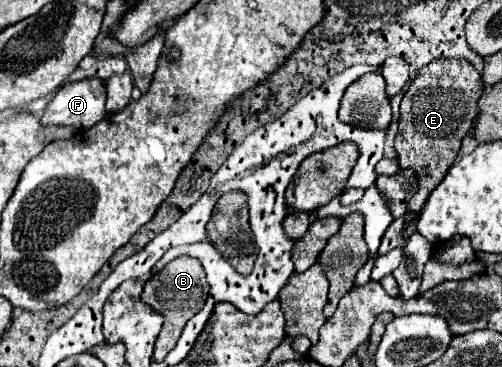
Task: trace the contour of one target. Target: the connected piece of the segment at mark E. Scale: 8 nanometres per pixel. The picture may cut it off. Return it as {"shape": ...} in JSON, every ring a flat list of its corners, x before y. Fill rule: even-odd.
{"shape":[[434,60,424,66,410,82,408,92,400,104,400,120,394,148,398,152,400,170,414,170,418,178,418,190,408,202,404,216,404,230,422,210,432,188,446,176,454,164,462,138,472,130,478,114,476,102,484,92,484,84,474,66,466,60]]}

